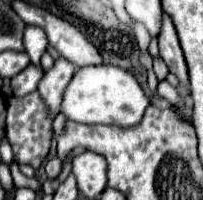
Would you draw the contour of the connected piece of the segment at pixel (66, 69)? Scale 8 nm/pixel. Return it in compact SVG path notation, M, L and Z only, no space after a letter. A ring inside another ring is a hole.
M63 57L55 59L55 65L49 71L45 71L43 79L39 81L39 93L51 111L59 113L61 95L73 75L75 75L75 65Z

